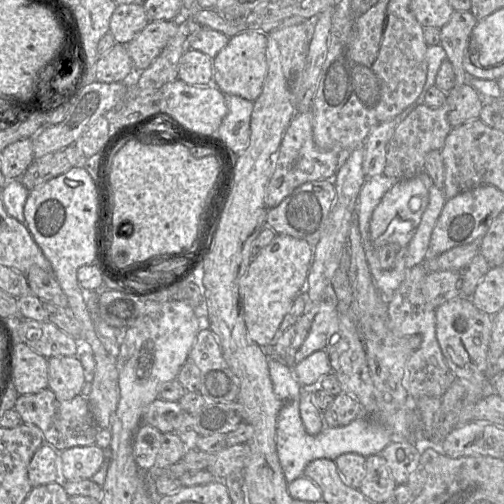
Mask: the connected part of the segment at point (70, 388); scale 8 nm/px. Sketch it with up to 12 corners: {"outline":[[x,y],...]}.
{"outline":[[79,356],[48,358],[48,387],[60,401],[84,386]]}

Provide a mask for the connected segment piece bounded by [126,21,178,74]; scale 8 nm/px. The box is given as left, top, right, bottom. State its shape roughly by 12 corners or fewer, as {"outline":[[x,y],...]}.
{"outline":[[151,21],[128,44],[134,74],[175,36],[175,21]]}

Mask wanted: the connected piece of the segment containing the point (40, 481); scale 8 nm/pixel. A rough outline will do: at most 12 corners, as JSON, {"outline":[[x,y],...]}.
{"outline":[[44,443],[28,466],[33,487],[63,482],[60,452]]}

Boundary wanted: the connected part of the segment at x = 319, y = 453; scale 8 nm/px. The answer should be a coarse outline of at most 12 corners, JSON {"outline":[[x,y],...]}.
{"outline":[[269,356],[282,402],[276,449],[287,484],[313,460],[381,454],[392,431],[368,414],[308,434],[292,368]]}

